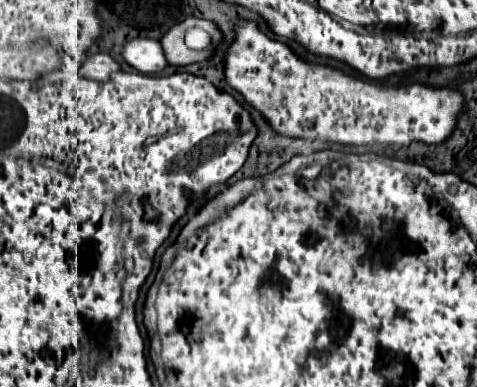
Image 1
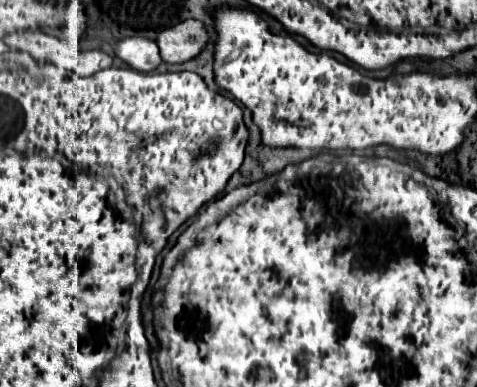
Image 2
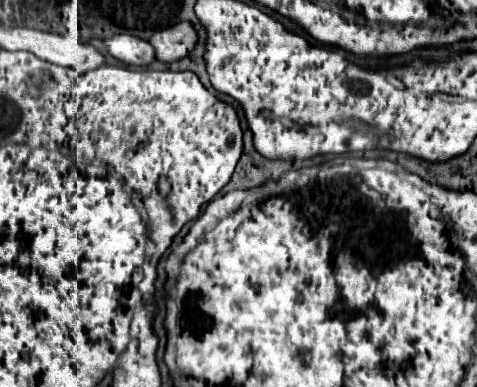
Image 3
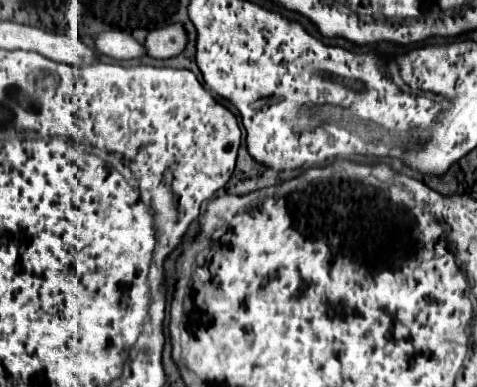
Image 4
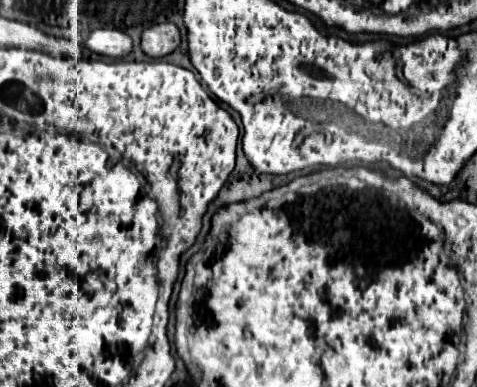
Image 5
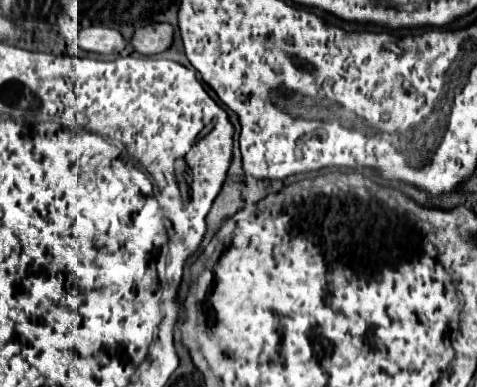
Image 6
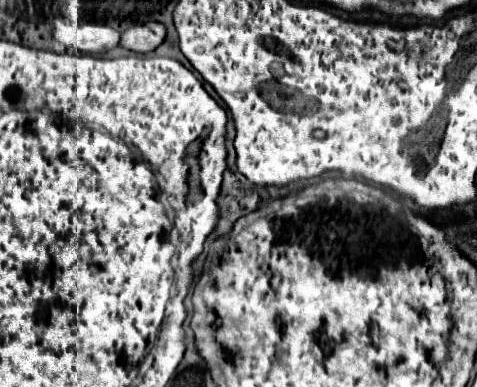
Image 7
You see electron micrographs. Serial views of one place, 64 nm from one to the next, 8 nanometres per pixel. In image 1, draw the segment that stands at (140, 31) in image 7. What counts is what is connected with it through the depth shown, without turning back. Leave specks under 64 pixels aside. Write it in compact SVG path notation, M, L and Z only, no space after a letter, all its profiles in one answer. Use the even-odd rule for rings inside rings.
M188 18L176 26L172 26L160 40L162 44L162 50L164 50L164 56L168 60L168 64L172 66L186 66L186 64L192 64L192 62L200 62L200 60L206 60L212 52L210 50L192 50L184 44L184 34L188 28L194 28L194 26L200 26L204 30L208 30L210 34L214 36L220 36L218 28L208 22L208 20L198 20L198 18Z

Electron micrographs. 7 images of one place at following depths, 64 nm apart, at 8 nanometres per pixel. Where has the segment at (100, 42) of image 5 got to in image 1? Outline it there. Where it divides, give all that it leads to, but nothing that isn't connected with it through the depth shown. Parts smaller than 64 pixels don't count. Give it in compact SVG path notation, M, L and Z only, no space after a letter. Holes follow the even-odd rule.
M134 38L122 46L122 58L142 74L160 72L168 62L158 40Z

